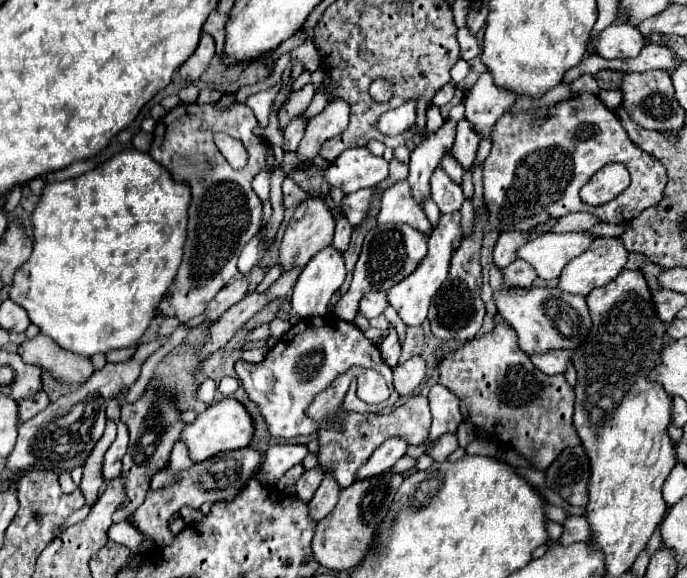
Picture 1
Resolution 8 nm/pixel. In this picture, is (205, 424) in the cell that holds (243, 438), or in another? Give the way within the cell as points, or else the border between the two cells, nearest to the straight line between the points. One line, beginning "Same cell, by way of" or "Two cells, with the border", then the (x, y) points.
Same cell, by way of (224, 429)

